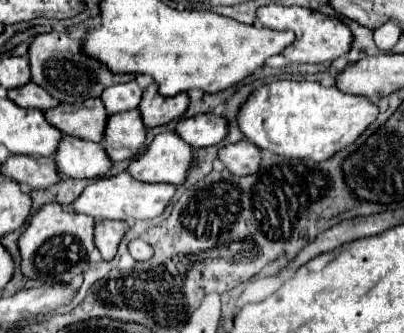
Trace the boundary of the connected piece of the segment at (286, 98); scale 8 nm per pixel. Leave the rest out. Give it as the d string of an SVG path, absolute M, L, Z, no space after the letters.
M273 81L263 87L257 87L251 91L247 101L241 105L237 113L237 123L247 141L257 145L261 151L271 151L275 155L287 157L287 159L313 159L313 161L325 161L333 157L339 149L351 145L375 119L379 109L367 101L365 97L347 95L337 91L337 87L323 87L319 83L311 81Z

